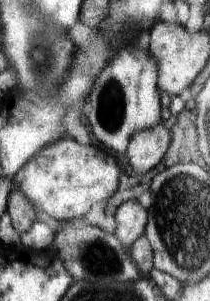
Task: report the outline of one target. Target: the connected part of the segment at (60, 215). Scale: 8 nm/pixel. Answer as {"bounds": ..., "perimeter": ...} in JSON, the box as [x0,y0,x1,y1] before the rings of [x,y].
{"bounds":[20,138,121,221],"perimeter":[[[59,138],[46,145],[24,165],[20,190],[35,207],[39,205],[54,221],[83,217],[93,203],[109,199],[119,183],[121,169],[116,159],[100,146],[81,145],[74,139]]]}

